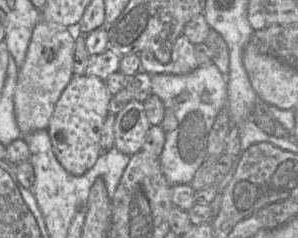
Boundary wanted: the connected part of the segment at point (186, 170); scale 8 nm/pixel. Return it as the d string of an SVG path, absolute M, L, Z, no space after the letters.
M213 62L200 65L185 75L150 75L152 94L158 96L165 107L160 124L165 133L165 144L159 156L163 174L171 186L190 184L208 157L208 136L215 119L228 104L227 78Z

